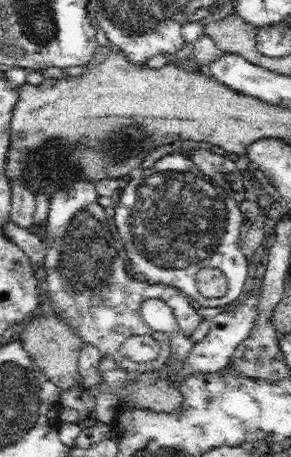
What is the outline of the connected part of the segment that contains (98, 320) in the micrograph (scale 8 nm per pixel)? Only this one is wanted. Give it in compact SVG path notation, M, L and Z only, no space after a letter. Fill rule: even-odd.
M74 180L52 195L49 199L48 218L40 231L47 246L44 262L46 276L42 287L49 294L50 313L55 316L59 314L58 317L69 324L86 343L98 348L102 358L105 356L106 359L115 360L128 373L160 371L165 368L170 356L169 336L151 330L144 322L140 311L142 302L147 298L162 299L170 306L178 328L187 337L198 328L201 316L190 305L182 290L162 283L134 281L128 275L131 262L114 220L116 200L102 208L92 180ZM148 333L160 343L156 360L134 362L122 356L119 349L129 336Z

